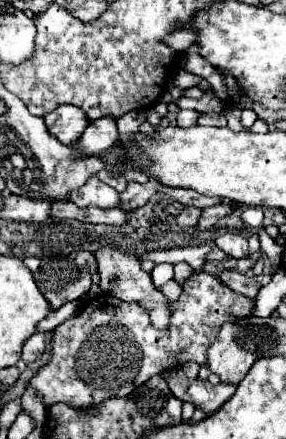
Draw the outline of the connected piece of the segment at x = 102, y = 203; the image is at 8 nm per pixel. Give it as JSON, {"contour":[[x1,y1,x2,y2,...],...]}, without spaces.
{"contour":[[98,177,88,179,86,185,82,185,80,189,76,189,72,193,72,201,78,207,90,207,90,205,96,205,96,207,102,207,102,209,120,207,118,191,114,191,110,185,102,183]]}

